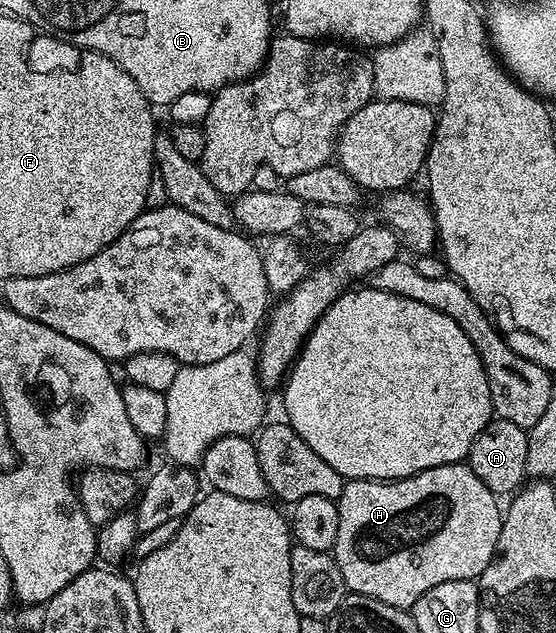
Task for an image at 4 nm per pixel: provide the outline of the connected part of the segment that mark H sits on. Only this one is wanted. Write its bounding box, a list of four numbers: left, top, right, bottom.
[334,462,504,608]

